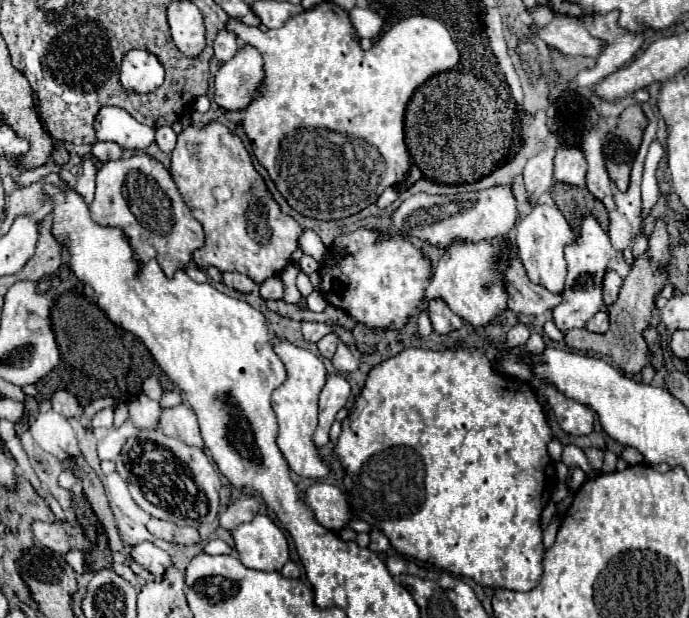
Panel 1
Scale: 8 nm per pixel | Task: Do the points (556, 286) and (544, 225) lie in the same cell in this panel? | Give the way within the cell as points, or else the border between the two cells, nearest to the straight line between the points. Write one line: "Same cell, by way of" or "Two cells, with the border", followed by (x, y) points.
Same cell, by way of (556, 271)

